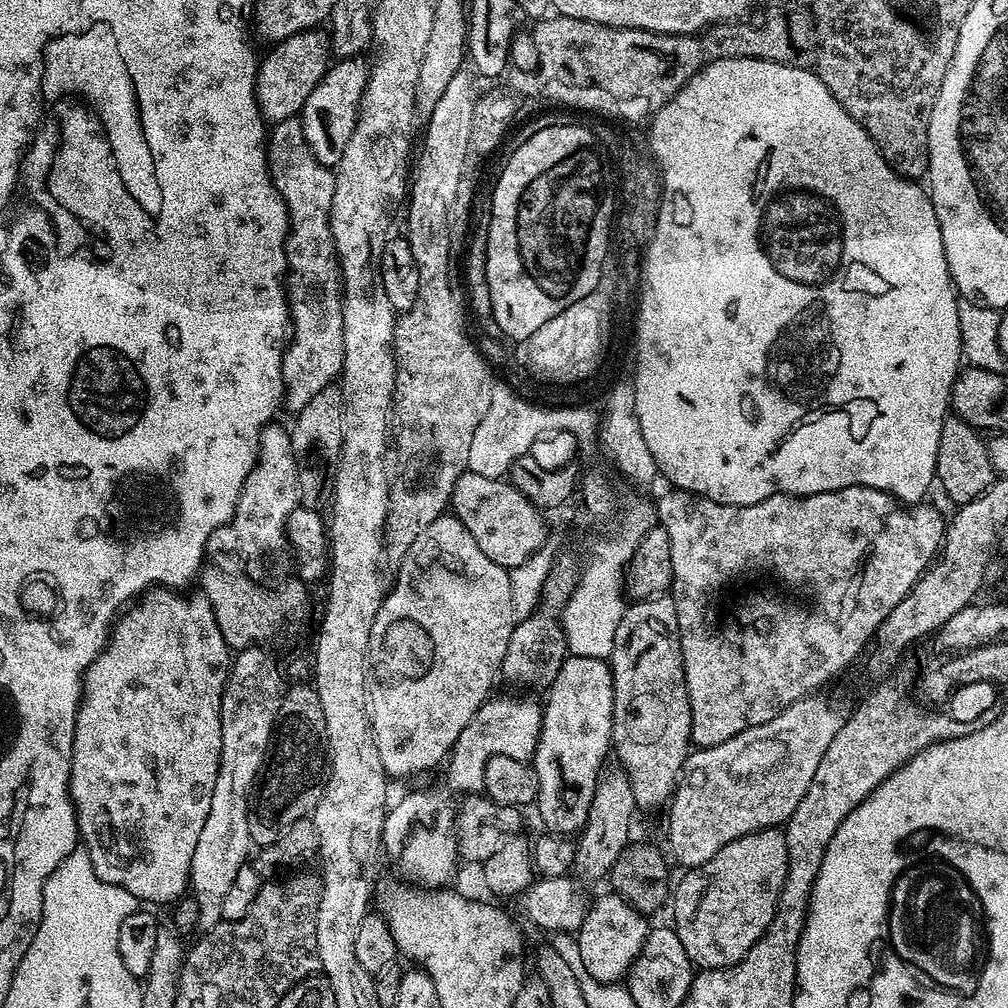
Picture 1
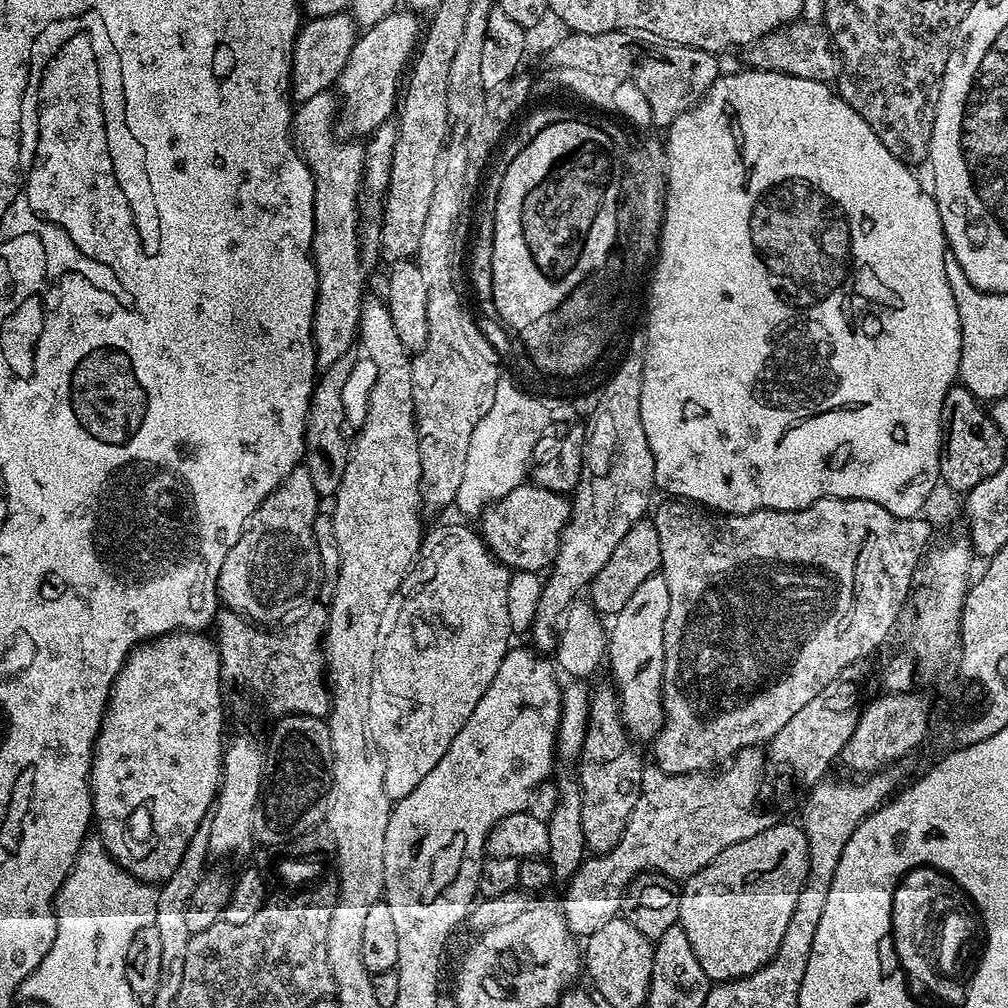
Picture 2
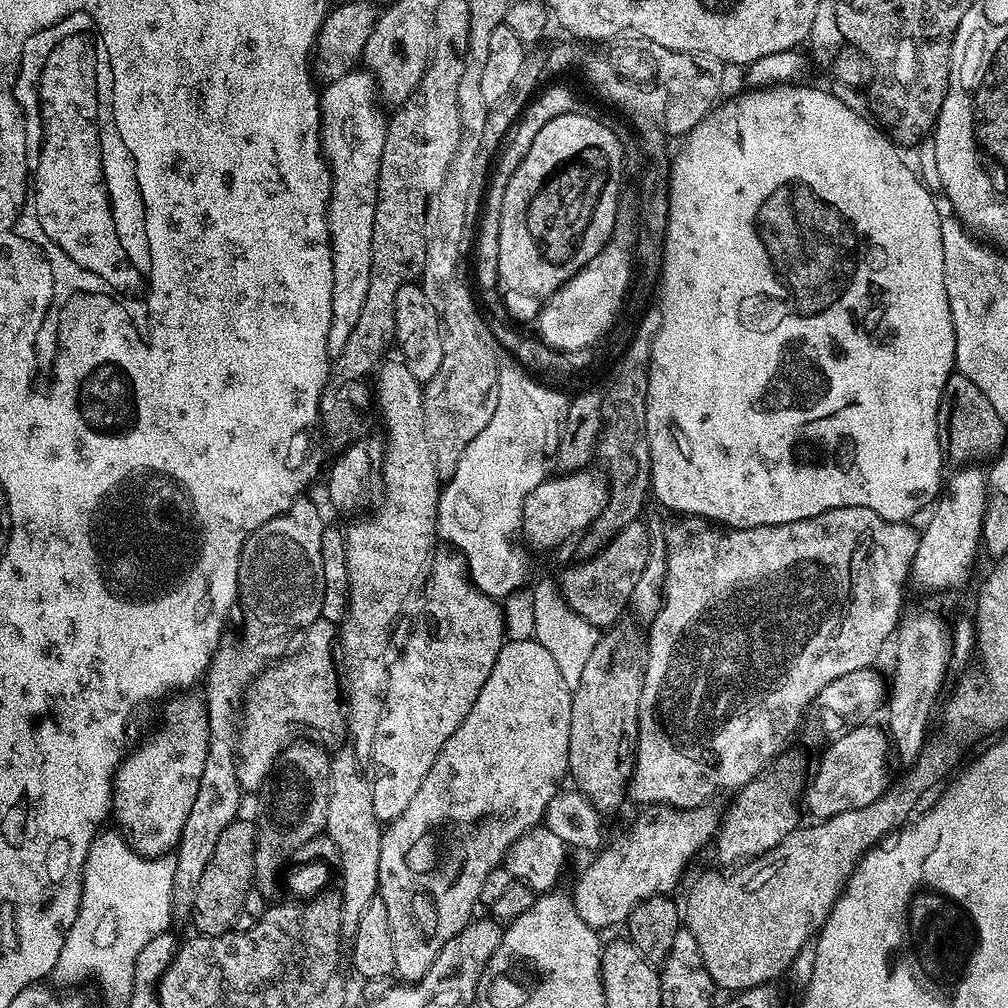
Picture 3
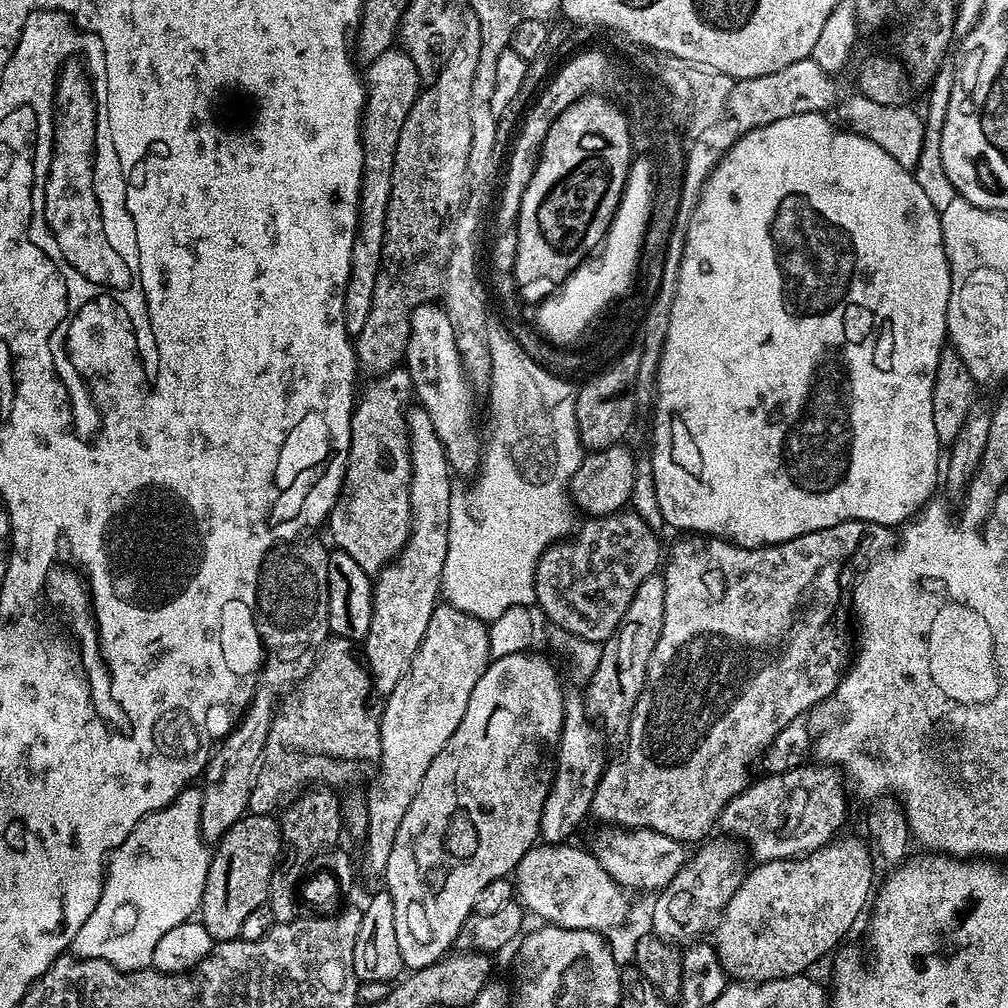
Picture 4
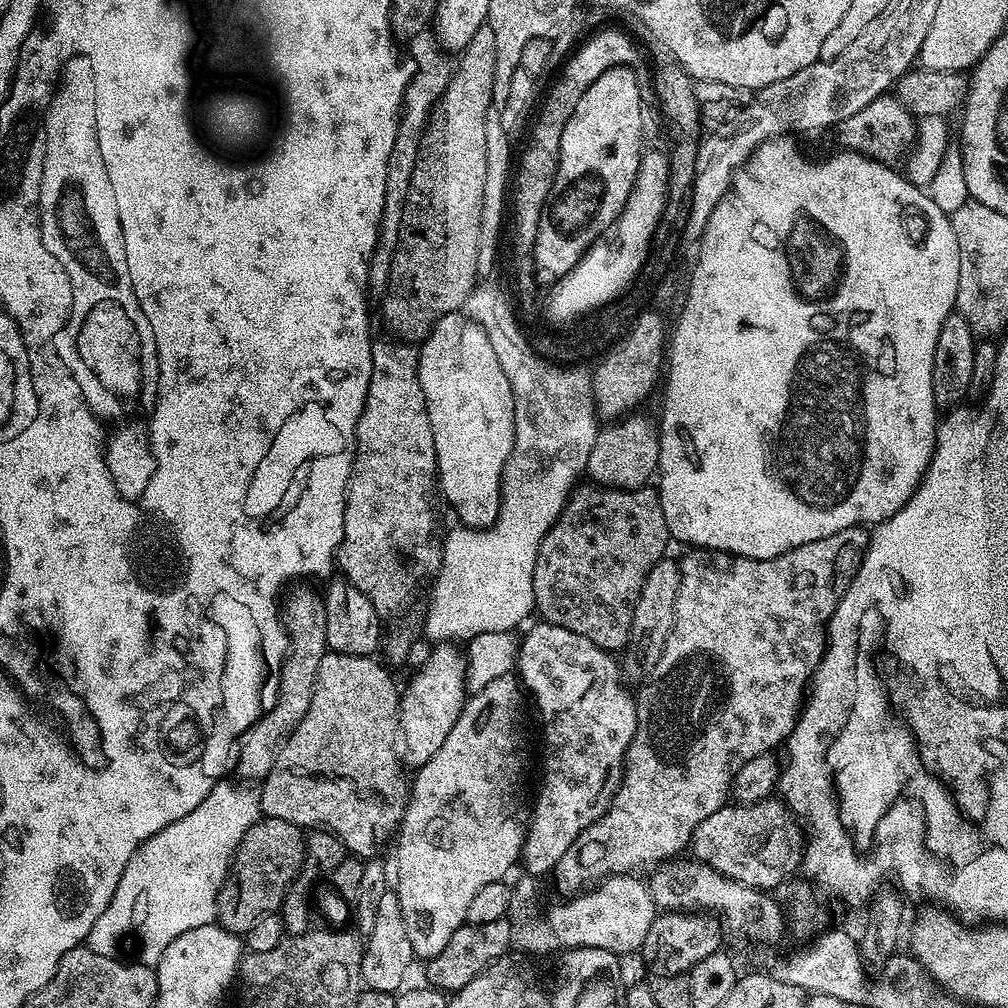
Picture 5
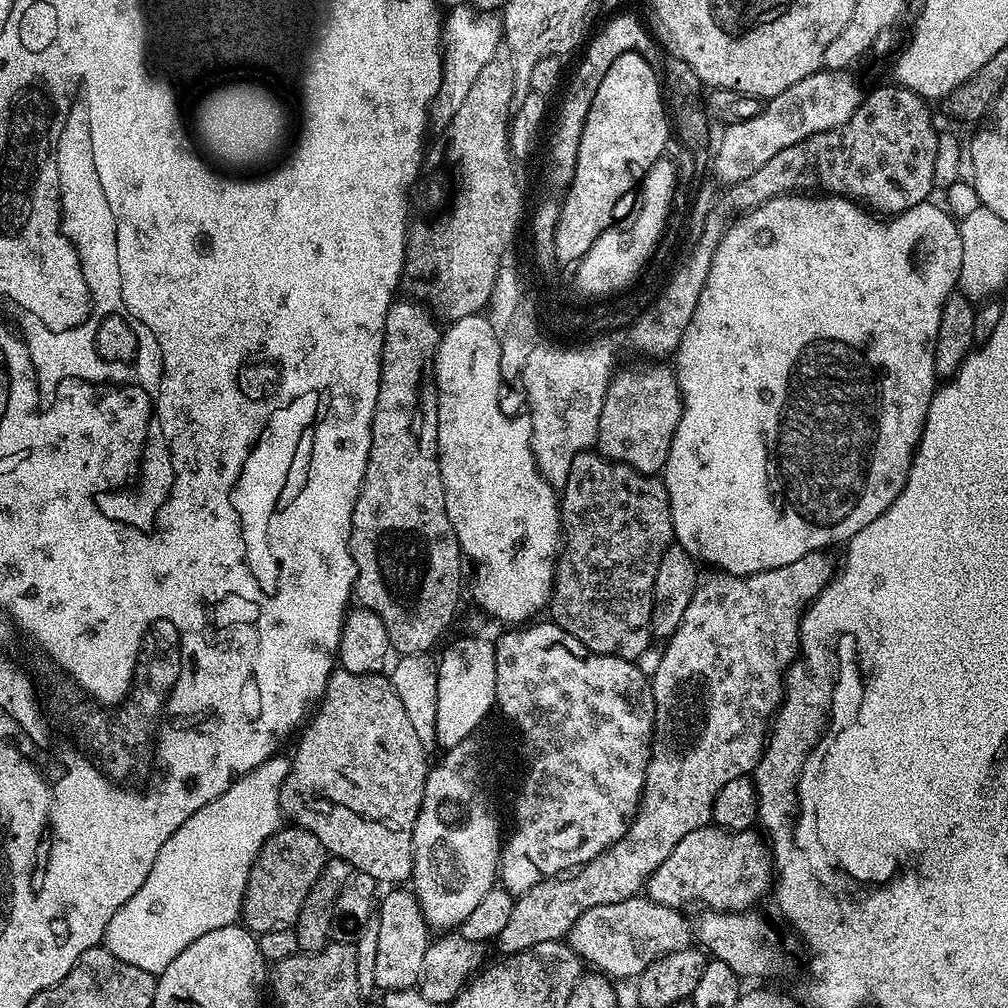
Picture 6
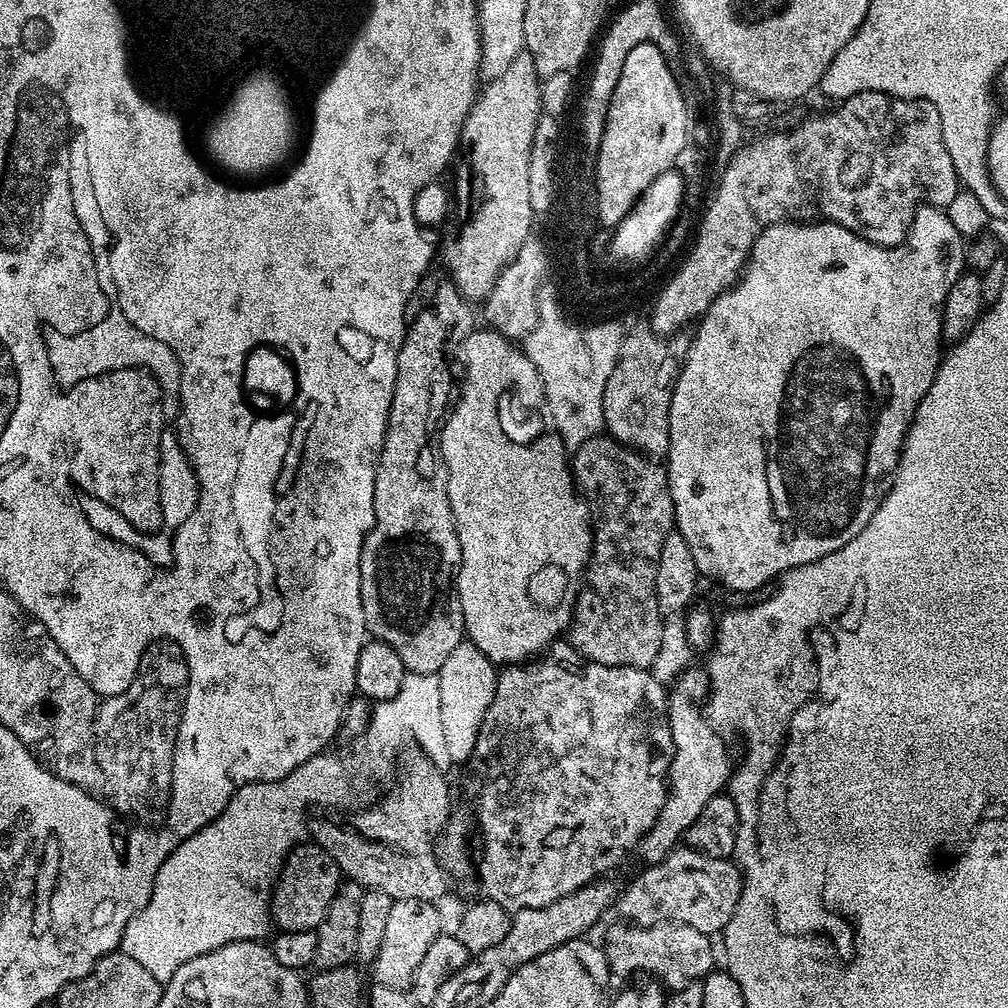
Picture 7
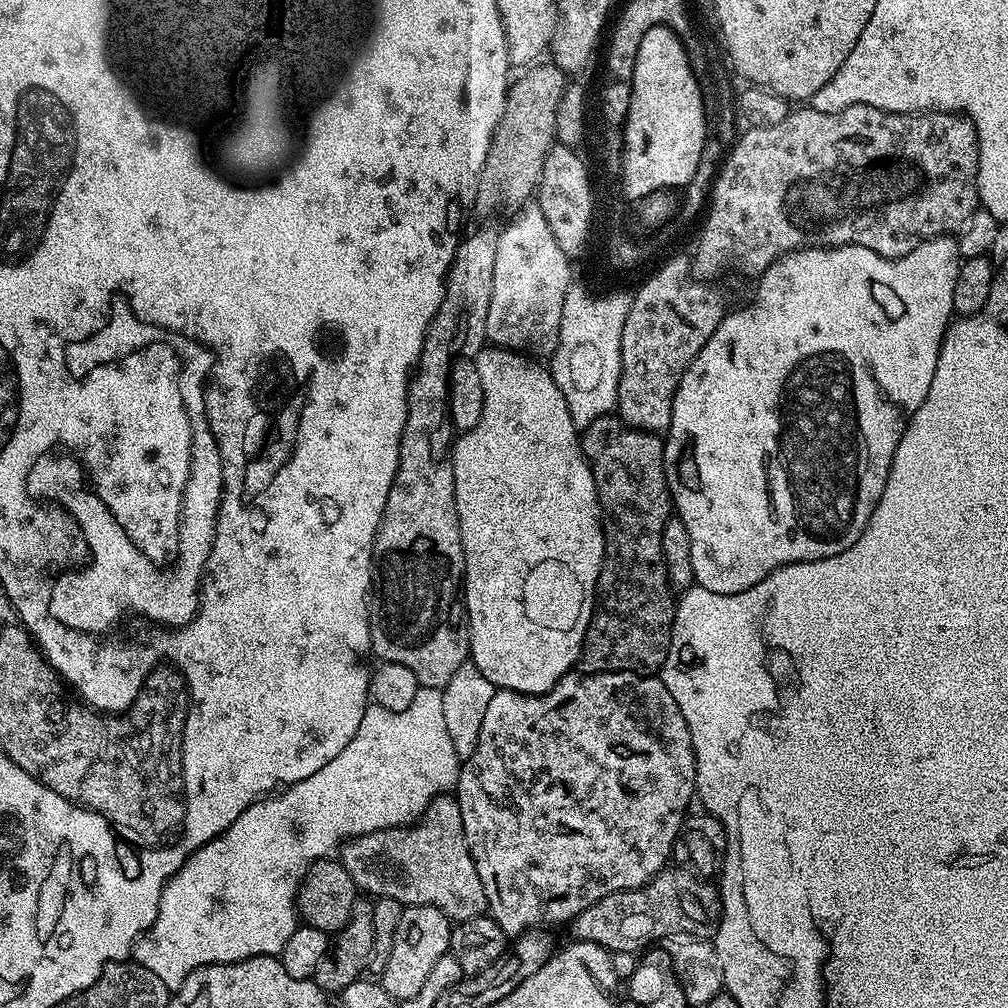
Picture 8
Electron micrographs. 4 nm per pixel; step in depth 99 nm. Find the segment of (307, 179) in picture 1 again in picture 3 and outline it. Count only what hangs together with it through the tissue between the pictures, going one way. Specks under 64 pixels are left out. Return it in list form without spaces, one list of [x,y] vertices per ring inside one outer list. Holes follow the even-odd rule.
[[[353,70],[337,80],[327,81],[320,92],[322,147],[328,165],[332,170],[332,197],[328,203],[328,228],[332,237],[332,257],[334,258],[334,302],[328,351],[338,354],[350,338],[350,330],[358,323],[362,305],[370,294],[370,274],[374,262],[374,210],[378,203],[382,148],[386,146],[388,120],[385,109],[378,99],[376,77],[371,71]]]

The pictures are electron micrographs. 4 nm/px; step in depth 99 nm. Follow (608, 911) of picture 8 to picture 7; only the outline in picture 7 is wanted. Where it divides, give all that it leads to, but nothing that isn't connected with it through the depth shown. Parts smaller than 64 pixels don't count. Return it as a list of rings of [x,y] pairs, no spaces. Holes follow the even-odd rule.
[[[677,846],[665,860],[643,869],[628,884],[628,889],[619,893],[615,901],[615,911],[620,911],[619,919],[631,922],[636,926],[650,924],[685,924],[702,934],[712,938],[723,933],[724,927],[730,922],[732,911],[736,909],[738,898],[744,889],[744,877],[737,865],[731,859],[722,856],[709,856],[706,852],[698,852],[687,846]]]

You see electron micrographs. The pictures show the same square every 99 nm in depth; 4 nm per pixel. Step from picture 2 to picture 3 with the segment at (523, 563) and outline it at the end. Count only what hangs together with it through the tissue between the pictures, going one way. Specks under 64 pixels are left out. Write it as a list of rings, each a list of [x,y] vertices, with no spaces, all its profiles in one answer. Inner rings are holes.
[[[592,471],[556,474],[530,490],[530,494],[524,499],[522,525],[526,536],[528,532],[529,545],[532,543],[536,548],[556,548],[563,540],[583,533],[596,520],[598,514],[608,505],[610,488],[603,475],[600,477]]]

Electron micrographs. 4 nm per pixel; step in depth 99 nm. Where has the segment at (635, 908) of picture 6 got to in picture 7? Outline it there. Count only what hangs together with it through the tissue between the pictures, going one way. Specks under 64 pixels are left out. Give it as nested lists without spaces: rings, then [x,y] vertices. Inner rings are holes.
[[[620,922],[617,925],[602,940],[608,967],[615,975],[616,972],[620,976],[628,976],[631,972],[650,972],[646,974],[655,974],[669,989],[683,990],[692,981],[703,981],[713,971],[713,941],[690,926],[667,922],[647,926],[629,926]]]

